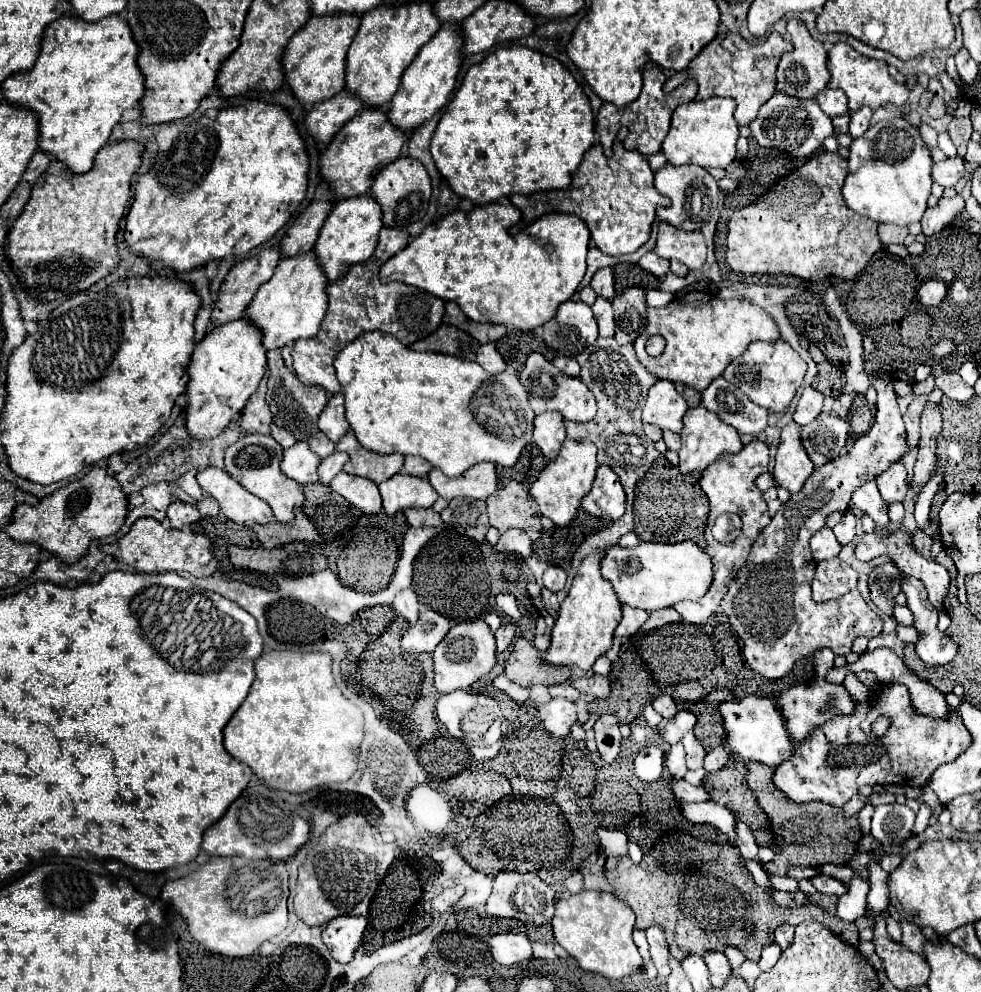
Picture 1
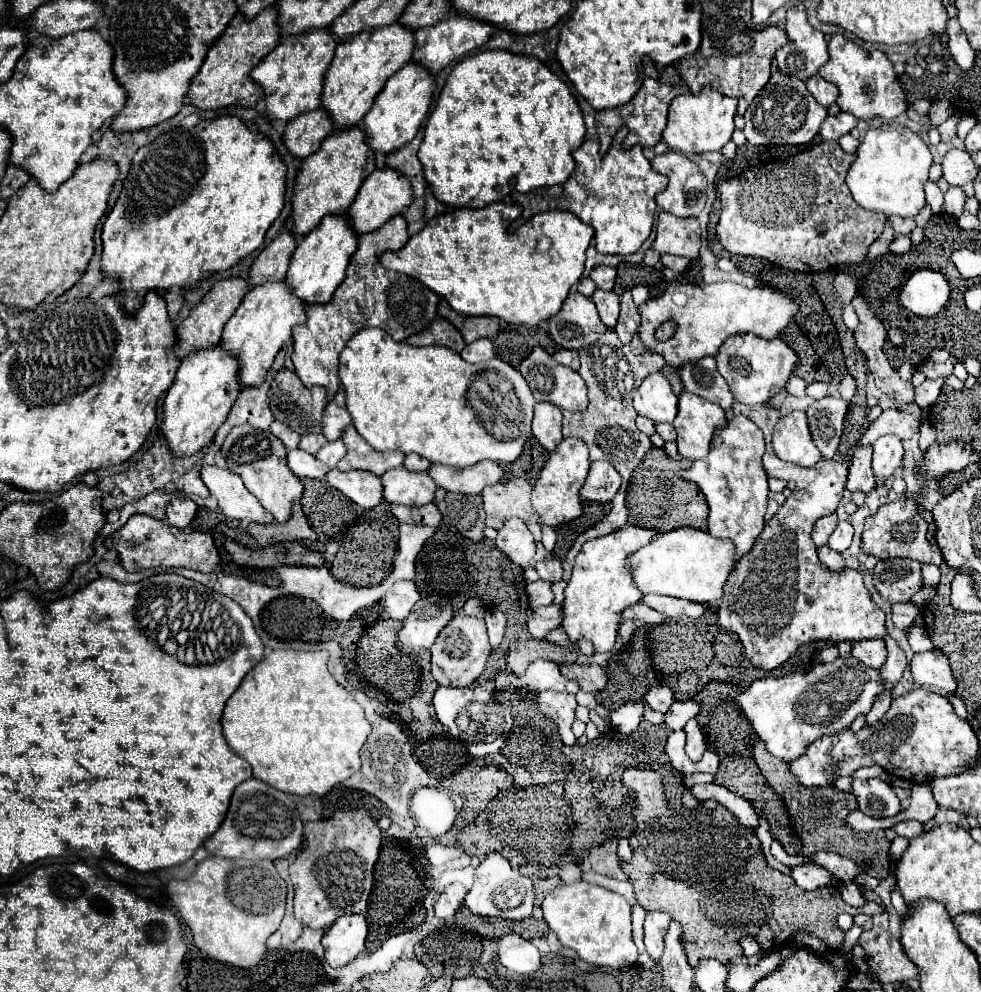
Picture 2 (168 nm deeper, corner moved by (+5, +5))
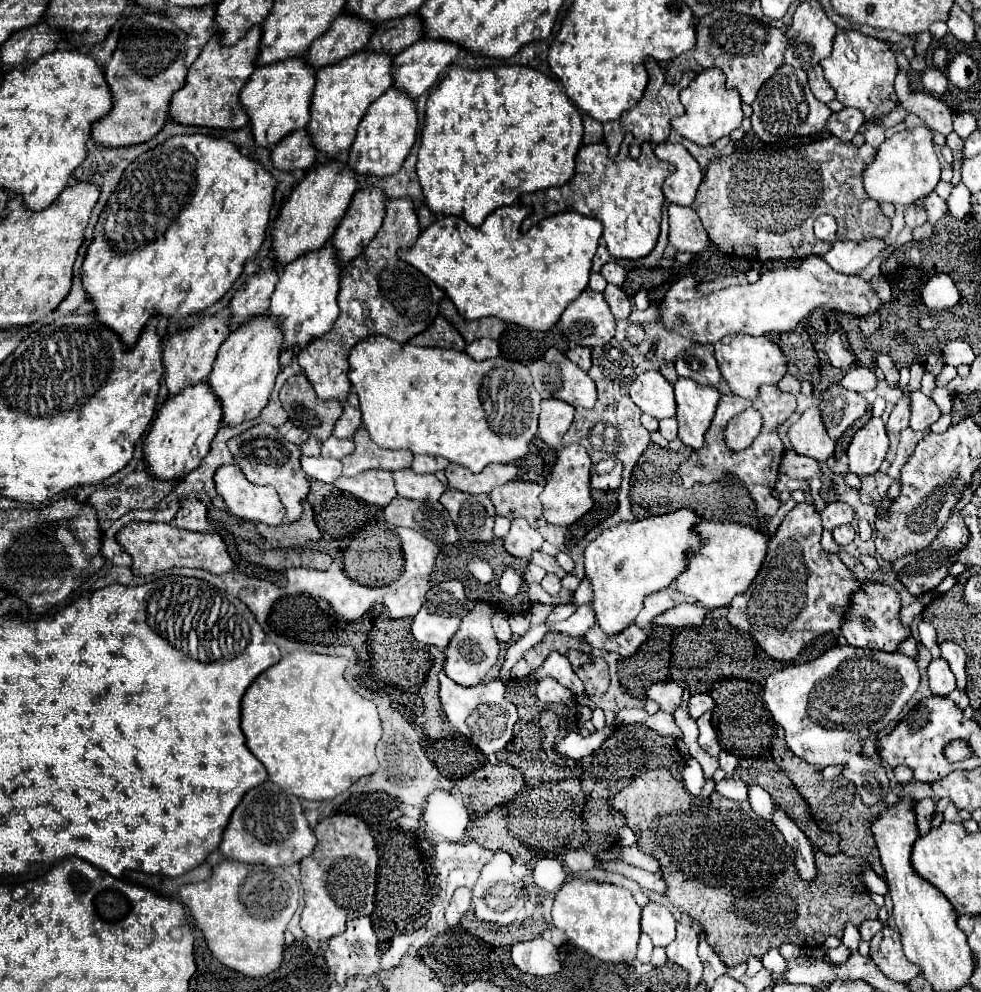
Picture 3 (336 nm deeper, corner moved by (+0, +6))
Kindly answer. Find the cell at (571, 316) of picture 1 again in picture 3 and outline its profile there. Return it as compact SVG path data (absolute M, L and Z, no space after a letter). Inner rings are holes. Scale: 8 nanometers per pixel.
M589 288L567 306L559 326L571 346L603 346L615 336L615 318L603 294Z

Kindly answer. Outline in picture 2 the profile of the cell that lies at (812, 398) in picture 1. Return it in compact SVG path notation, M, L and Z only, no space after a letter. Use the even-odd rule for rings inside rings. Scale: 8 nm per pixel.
M792 375L790 379L788 379L788 383L786 383L786 393L792 393L792 395L796 395L796 397L806 397L806 385L808 383L804 383L800 377L796 377L796 375Z

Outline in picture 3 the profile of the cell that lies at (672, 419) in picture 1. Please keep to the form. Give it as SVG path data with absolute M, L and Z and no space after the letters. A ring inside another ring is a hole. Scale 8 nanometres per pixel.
M643 372L629 386L631 400L641 408L641 412L651 414L653 418L673 418L677 410L673 386L657 372Z

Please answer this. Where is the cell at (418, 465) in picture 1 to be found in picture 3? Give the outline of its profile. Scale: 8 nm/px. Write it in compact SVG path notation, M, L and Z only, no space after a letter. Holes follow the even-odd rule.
M415 456L411 468L415 472L437 472L437 470L445 470L449 462L445 458L437 458L437 456Z

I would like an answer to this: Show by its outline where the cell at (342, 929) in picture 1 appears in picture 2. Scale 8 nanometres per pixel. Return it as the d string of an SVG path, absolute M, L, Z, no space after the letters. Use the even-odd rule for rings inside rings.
M342 915L336 919L336 923L322 937L322 947L330 967L338 969L356 959L364 951L366 935L368 923L364 915Z

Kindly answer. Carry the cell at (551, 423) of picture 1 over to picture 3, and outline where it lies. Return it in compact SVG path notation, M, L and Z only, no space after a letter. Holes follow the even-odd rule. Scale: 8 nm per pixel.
M549 398L541 400L541 414L539 414L539 438L553 448L561 448L561 438L569 430L573 422L573 406Z

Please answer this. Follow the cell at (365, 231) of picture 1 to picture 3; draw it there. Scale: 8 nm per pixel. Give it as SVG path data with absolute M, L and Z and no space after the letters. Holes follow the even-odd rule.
M331 242L321 246L319 250L311 250L301 258L285 264L279 274L277 288L271 298L269 314L281 316L283 320L283 334L285 342L283 348L293 344L307 344L313 338L329 332L333 322L339 316L337 294L339 294L339 280L341 280L341 264L337 262L337 250Z

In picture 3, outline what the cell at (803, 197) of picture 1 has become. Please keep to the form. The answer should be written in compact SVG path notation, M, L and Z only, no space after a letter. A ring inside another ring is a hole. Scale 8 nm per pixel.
M835 136L809 144L767 144L761 148L741 148L731 156L721 156L709 164L707 176L693 202L693 210L699 214L703 228L711 242L723 252L743 256L741 248L747 244L753 248L753 256L759 260L803 260L809 256L823 256L831 250L831 244L821 242L813 234L813 222L821 214L835 216L839 230L837 240L871 240L885 238L891 230L891 220L883 214L881 206L867 198L861 186L861 170L875 158L875 148L867 142L855 148L851 142L841 142Z

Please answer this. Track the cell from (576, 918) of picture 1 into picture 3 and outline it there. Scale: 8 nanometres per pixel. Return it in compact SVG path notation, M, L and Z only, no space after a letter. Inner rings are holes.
M573 878L555 894L551 916L553 924L567 934L569 942L603 962L631 962L637 954L641 910L635 904L633 894L621 886Z

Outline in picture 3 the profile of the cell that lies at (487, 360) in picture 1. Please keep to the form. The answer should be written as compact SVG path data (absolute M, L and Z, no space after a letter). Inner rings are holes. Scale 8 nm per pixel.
M481 338L481 340L471 342L471 344L465 348L465 352L467 352L473 360L481 362L481 360L489 360L489 358L499 356L499 344L497 344L495 340L491 340L491 338Z

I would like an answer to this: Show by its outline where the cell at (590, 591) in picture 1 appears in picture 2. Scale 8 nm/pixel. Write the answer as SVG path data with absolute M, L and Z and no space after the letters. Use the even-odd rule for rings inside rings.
M624 525L622 529L590 539L582 545L580 553L576 555L572 579L568 581L564 589L564 621L562 629L568 633L568 637L578 643L580 637L590 639L594 643L596 651L610 651L614 647L618 627L622 623L622 611L626 607L636 605L642 599L640 589L636 583L632 583L632 573L626 567L626 559L636 553L640 547L648 545L656 531L636 527L636 525Z

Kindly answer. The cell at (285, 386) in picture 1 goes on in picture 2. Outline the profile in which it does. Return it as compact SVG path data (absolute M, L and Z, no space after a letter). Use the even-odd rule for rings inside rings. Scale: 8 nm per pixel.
M282 369L274 375L272 387L268 391L268 399L270 399L270 409L276 417L276 421L286 423L290 429L294 429L300 435L322 433L322 413L324 413L324 407L328 405L326 391L322 387L310 387L308 389L294 371Z

